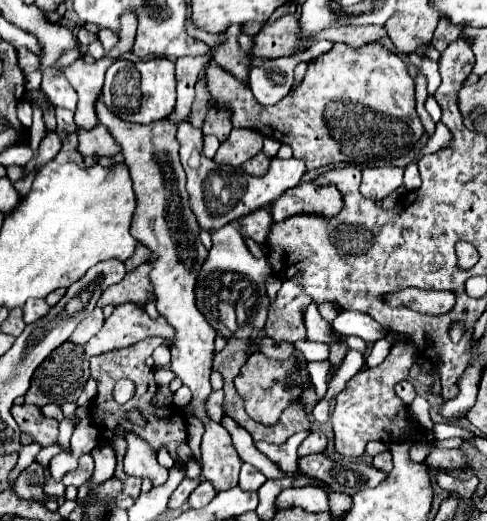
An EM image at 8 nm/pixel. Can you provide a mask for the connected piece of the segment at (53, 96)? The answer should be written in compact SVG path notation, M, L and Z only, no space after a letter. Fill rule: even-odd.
M64 50L64 56L60 56L52 66L48 66L44 70L44 78L42 78L42 90L48 96L48 100L54 106L60 108L68 108L68 110L76 110L76 102L78 102L78 94L76 90L72 90L70 82L66 80L66 76L62 74L62 66L72 64L76 58L80 56L80 52L76 50Z

